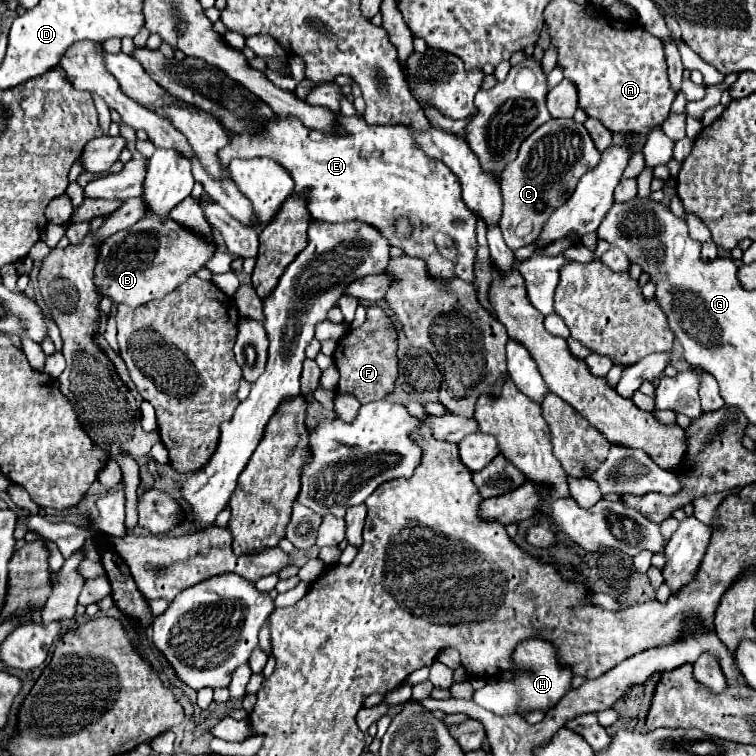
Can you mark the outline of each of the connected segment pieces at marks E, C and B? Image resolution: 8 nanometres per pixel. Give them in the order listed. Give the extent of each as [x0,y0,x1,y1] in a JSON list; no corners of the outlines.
[[218,115,476,287],[500,119,600,251],[94,215,214,307]]

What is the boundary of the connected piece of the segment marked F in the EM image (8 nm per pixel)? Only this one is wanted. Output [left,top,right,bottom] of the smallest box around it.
[334,305,398,403]

